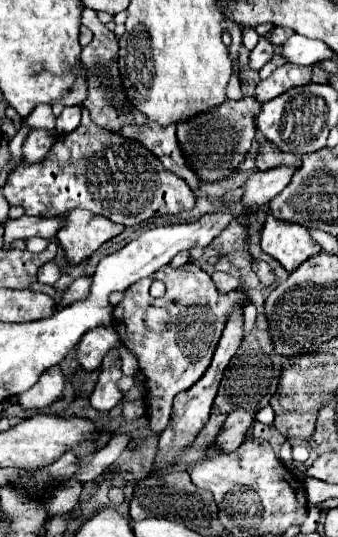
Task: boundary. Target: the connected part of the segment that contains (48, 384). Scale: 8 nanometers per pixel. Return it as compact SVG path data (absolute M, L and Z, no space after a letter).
M52 366L40 376L40 380L30 390L18 394L18 404L26 410L48 408L64 396L64 388L66 388L66 378L60 366Z

